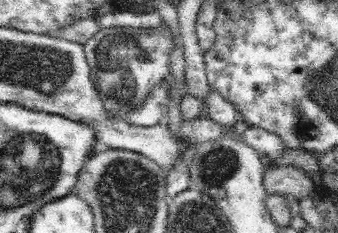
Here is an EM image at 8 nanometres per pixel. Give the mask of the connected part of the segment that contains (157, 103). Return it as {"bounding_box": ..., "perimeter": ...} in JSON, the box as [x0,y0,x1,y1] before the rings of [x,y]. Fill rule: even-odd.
{"bounding_box":[123,79,169,126],"perimeter":[[[165,79],[160,83],[158,89],[152,91],[152,97],[148,101],[144,101],[144,107],[140,111],[134,111],[123,119],[132,122],[134,125],[154,126],[161,124],[163,122],[160,119],[166,117],[169,102],[168,80]]]}

